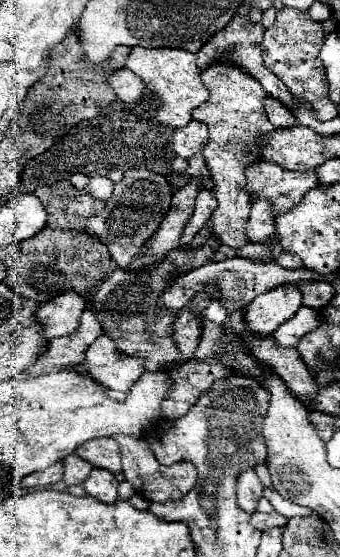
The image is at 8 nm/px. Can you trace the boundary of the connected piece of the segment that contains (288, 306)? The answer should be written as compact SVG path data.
M295 284L277 286L259 294L247 306L247 324L251 324L251 332L259 332L259 336L269 336L289 320L301 306L301 292Z

